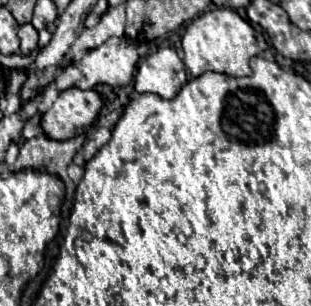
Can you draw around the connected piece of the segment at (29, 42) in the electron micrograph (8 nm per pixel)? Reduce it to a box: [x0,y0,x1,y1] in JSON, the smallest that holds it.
[18,24,38,54]

